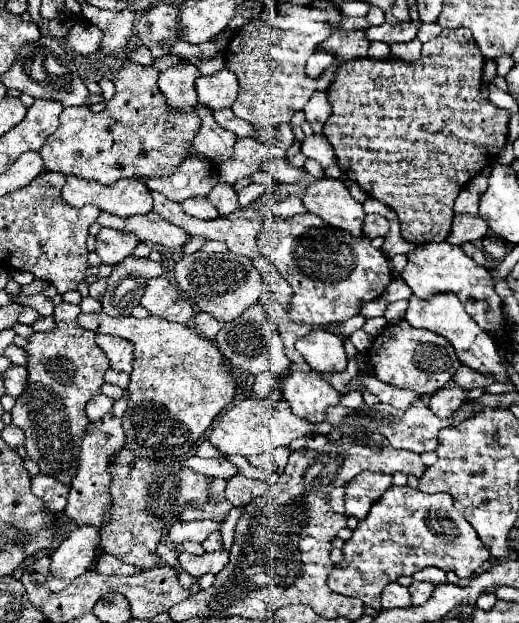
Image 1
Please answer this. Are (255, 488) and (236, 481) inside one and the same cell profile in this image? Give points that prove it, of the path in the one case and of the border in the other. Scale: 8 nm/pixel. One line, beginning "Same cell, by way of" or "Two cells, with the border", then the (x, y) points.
Same cell, by way of (246, 482)

